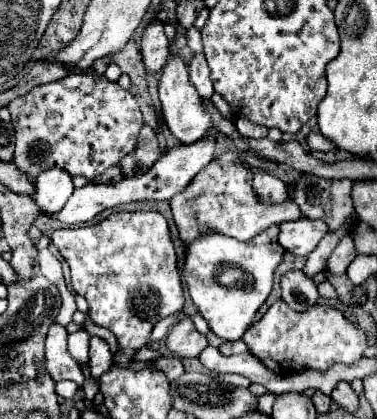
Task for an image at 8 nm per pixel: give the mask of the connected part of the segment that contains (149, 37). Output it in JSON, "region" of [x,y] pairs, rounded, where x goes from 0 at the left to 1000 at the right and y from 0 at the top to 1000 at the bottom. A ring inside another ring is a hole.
{"region":[[[398,53],[382,76],[377,76],[377,100],[371,100],[371,119],[377,119],[377,148],[382,162],[398,177],[419,177],[446,138],[446,91],[435,81],[430,57],[419,53]]]}

